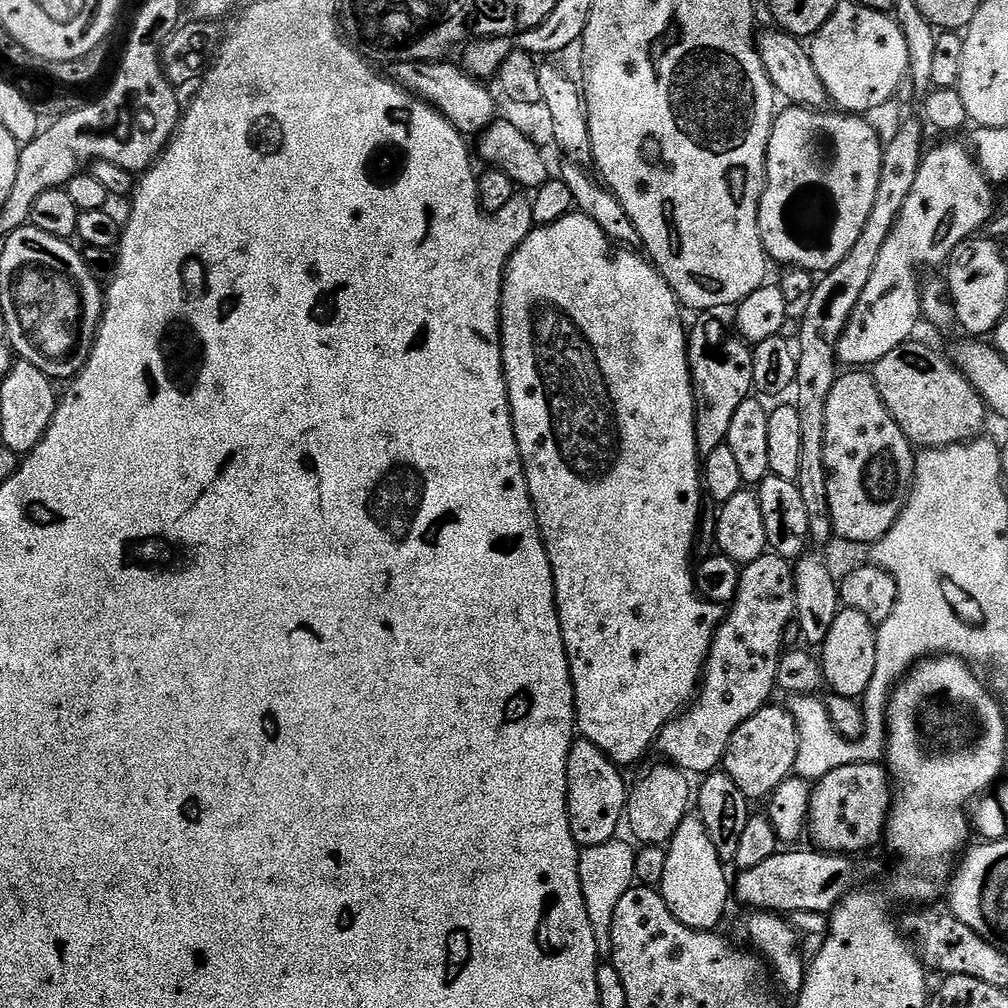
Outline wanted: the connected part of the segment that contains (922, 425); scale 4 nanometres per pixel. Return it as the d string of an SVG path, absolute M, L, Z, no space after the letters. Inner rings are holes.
M916 343L890 350L890 354L871 369L872 381L886 410L890 410L902 434L920 450L966 444L977 439L983 433L980 431L986 417L984 400L947 355L939 356L934 349Z

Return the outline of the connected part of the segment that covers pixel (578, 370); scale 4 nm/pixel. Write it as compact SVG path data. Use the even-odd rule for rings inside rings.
M573 210L573 211L571 211L571 212L569 212L569 213L568 213L568 215L566 215L566 216L563 216L563 217L562 217L562 218L558 218L558 222L550 222L550 223L549 223L549 224L542 224L542 225L539 225L539 226L536 226L536 227L533 227L533 229L532 229L532 233L531 233L531 234L529 234L529 236L528 236L528 237L527 237L527 238L526 238L526 239L524 239L524 241L523 241L523 242L521 242L521 243L520 243L520 245L519 245L519 246L517 246L517 247L516 247L516 249L515 249L515 250L514 250L514 254L513 254L513 255L512 255L512 257L510 257L510 258L509 258L509 259L508 259L508 265L506 265L506 267L505 267L505 268L504 268L504 285L503 285L503 286L502 286L502 296L501 296L501 298L500 298L500 341L501 341L501 342L502 342L502 362L503 362L503 363L504 363L504 377L505 377L505 378L506 378L506 386L507 386L507 387L508 387L508 405L509 405L509 406L510 406L510 410L511 410L511 411L512 411L512 425L513 425L513 426L514 426L514 434L515 434L515 435L516 435L516 441L517 441L517 442L518 442L518 450L519 450L519 451L520 451L520 457L521 457L521 458L522 458L522 462L523 462L523 463L524 463L524 473L525 473L525 474L526 474L526 482L527 482L527 483L528 483L528 496L529 496L529 498L530 498L530 499L531 499L531 500L532 500L532 505L533 505L533 506L534 506L534 514L535 514L535 515L536 515L536 521L537 521L537 522L538 522L538 526L539 526L539 527L540 527L540 537L541 537L541 538L542 538L542 539L543 539L543 540L544 540L544 545L545 545L545 546L546 546L546 550L547 550L547 551L548 551L548 557L549 557L549 558L550 558L550 566L551 566L551 567L552 567L552 573L553 573L553 574L554 574L554 586L555 586L555 587L556 587L556 609L557 609L557 610L558 610L558 619L559 619L559 620L560 620L560 625L561 625L561 626L562 626L562 638L563 638L563 639L564 639L564 645L565 645L565 646L566 646L566 658L567 658L567 659L568 659L568 665L569 665L569 666L570 666L570 674L571 674L571 675L572 675L572 685L573 685L573 686L574 686L574 698L575 698L575 699L576 699L576 727L577 727L577 729L578 729L578 732L579 732L579 735L580 735L580 736L581 736L581 737L583 737L583 739L585 739L585 740L589 740L589 741L590 741L590 742L594 742L594 746L598 746L598 750L602 750L602 751L603 751L603 752L604 752L604 753L606 753L606 755L607 755L607 756L609 756L609 757L610 757L610 758L611 758L611 760L613 760L613 761L614 761L614 763L615 763L615 764L616 764L616 765L618 765L618 766L625 766L625 765L624 765L624 764L632 764L632 763L634 763L634 762L635 762L635 760L640 760L640 759L642 759L642 758L643 758L643 756L644 756L644 751L646 751L646 750L647 750L647 748L649 748L649 749L651 749L651 748L652 748L652 747L653 747L653 745L655 745L655 742L656 742L656 737L657 737L657 736L659 736L659 735L660 735L660 732L661 732L661 731L662 731L662 730L663 730L663 729L664 729L664 727L665 727L665 726L667 726L667 724L668 724L668 723L670 723L670 721L671 721L671 720L674 720L674 719L676 719L676 717L677 717L677 716L679 716L679 715L680 715L680 713L681 713L681 712L683 712L683 711L685 711L685 709L687 709L687 707L688 707L688 705L689 705L689 704L690 704L690 703L691 703L691 702L692 702L692 700L693 700L693 698L694 698L694 697L695 697L695 695L696 695L696 693L697 693L697 691L698 691L698 689L699 689L699 686L700 686L700 678L701 678L701 676L702 676L702 675L703 675L703 669L704 669L704 663L705 663L705 661L707 661L707 660L708 660L708 650L709 650L709 646L710 646L710 645L711 645L711 644L712 644L712 635L714 635L714 634L715 634L715 632L716 632L716 628L717 628L717 627L718 627L718 626L719 626L719 625L720 625L720 621L721 621L721 619L722 619L722 608L721 608L721 605L719 605L719 604L711 604L711 603L710 603L710 602L709 602L709 601L708 601L708 600L703 600L703 598L701 598L701 597L700 597L700 596L699 596L699 595L698 595L698 593L696 593L696 583L695 583L695 577L694 577L694 559L693 559L693 560L692 560L692 548L693 548L693 552L694 552L694 547L695 547L695 546L696 546L696 545L697 545L697 542L698 542L698 529L699 529L699 526L700 526L700 518L701 518L701 515L702 515L702 509L700 509L700 496L701 496L701 500L702 500L702 458L701 458L701 457L700 457L700 455L699 455L699 454L698 454L698 446L697 446L697 445L696 445L696 435L695 435L695 434L694 434L694 410L695 410L695 409L696 409L696 407L695 407L695 406L694 406L694 394L693 394L693 393L692 393L692 375L691 375L691 374L690 374L690 366L689 366L689 365L688 365L688 332L687 332L687 331L686 331L686 324L685 324L685 328L684 328L684 324L683 324L683 322L682 322L682 321L680 321L680 312L681 312L681 313L682 313L682 305L681 305L681 303L680 303L680 301L679 301L679 300L677 300L677 298L676 298L676 296L675 296L675 294L673 294L673 293L672 293L672 287L671 287L671 286L670 286L670 285L668 285L668 284L667 284L667 282L666 282L666 281L665 281L665 280L664 280L664 278L663 278L663 276L661 276L661 274L660 274L660 271L658 271L658 270L657 270L657 268L656 268L656 265L655 265L655 264L653 264L653 263L651 263L651 262L649 262L649 261L648 261L648 260L647 260L647 259L645 259L645 257L644 257L644 256L643 256L643 255L640 255L640 256L641 256L641 257L640 257L640 256L636 256L636 255L640 255L640 254L637 254L637 253L636 253L636 252L635 252L635 251L632 251L632 250L629 250L629 249L627 249L627 248L621 248L621 247L619 247L619 246L617 246L617 245L615 245L615 244L613 244L613 243L612 243L612 240L611 240L611 238L609 238L609 236L607 236L607 235L606 235L606 234L602 234L602 229L600 229L600 227L599 227L599 226L598 226L598 222L594 222L594 218L586 218L586 214L582 214L582 213L581 213L581 212L577 212L577 211L575 211L575 210Z

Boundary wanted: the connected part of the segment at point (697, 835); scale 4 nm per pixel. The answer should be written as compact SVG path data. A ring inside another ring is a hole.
M699 815L685 816L666 845L666 871L658 885L660 897L682 926L703 932L721 927L720 919L728 908L728 896L730 900L730 876L728 880L724 868L725 861L721 860L718 850L714 850L714 842L710 842L710 834L706 834L706 826Z

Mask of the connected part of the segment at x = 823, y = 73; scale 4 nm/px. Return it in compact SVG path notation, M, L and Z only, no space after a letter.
M841 2L836 7L834 14L830 14L828 21L811 37L810 51L814 70L818 70L818 78L822 78L826 86L829 101L848 114L869 114L875 108L882 107L891 96L895 97L899 93L901 84L905 83L909 75L910 53L903 30L887 11L868 9L857 2Z

